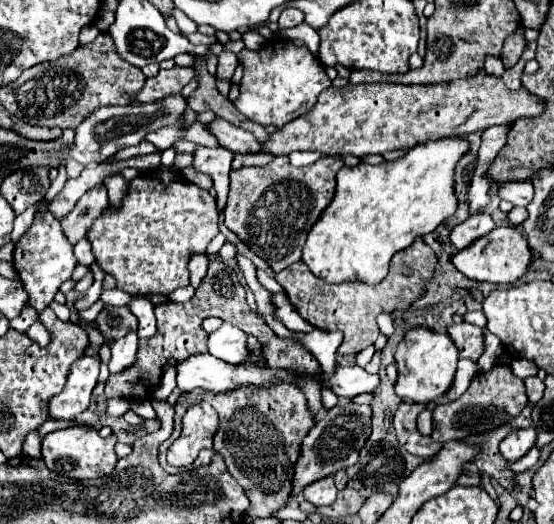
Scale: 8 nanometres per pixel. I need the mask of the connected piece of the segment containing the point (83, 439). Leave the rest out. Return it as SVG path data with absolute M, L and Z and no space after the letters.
M71 426L65 430L55 430L43 438L43 460L49 470L59 472L61 476L73 480L89 480L89 478L103 478L111 474L117 464L115 456L115 436L101 438L93 428L87 426Z

